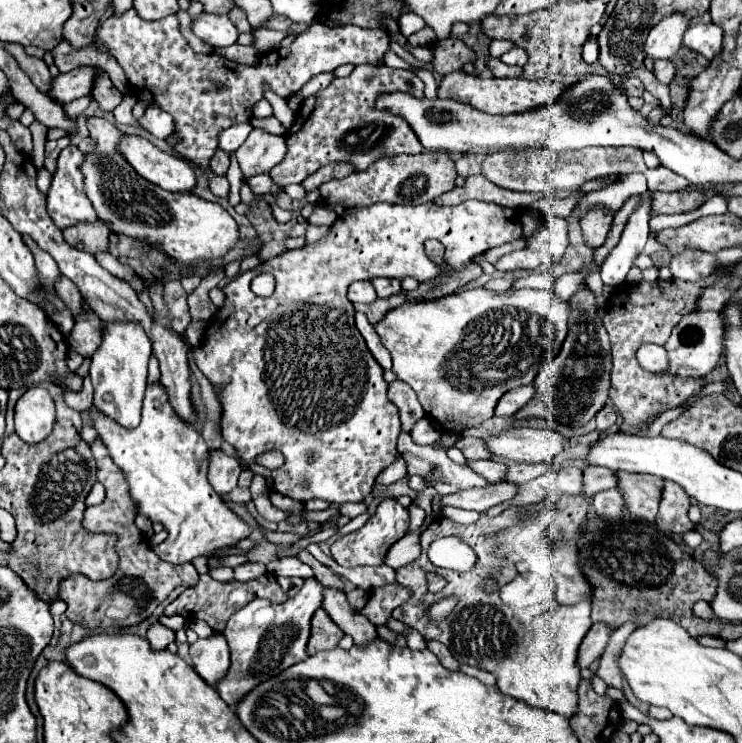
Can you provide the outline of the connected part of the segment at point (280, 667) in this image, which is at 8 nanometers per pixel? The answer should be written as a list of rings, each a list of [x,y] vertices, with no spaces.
[[[310,577],[304,587],[284,603],[270,603],[268,599],[254,599],[236,611],[222,631],[230,647],[230,669],[224,679],[216,683],[220,697],[236,707],[240,697],[250,693],[262,681],[282,673],[300,659],[306,659],[306,641],[310,637],[310,617],[322,603],[322,585]]]

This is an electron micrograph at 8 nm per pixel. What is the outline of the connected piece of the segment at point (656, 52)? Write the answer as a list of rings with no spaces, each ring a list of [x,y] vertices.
[[[670,15],[662,19],[648,33],[648,39],[644,43],[646,57],[654,61],[672,59],[682,45],[682,35],[686,29],[688,29],[688,19],[682,15]]]

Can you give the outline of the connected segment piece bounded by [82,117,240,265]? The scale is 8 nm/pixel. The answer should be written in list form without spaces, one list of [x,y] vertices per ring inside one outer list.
[[[88,117],[86,127],[96,139],[96,153],[82,163],[86,195],[92,201],[98,217],[108,221],[114,233],[134,239],[160,243],[162,249],[182,265],[198,265],[224,257],[240,241],[238,223],[218,203],[200,199],[192,193],[170,193],[140,177],[126,159],[116,151],[120,131],[102,117]]]

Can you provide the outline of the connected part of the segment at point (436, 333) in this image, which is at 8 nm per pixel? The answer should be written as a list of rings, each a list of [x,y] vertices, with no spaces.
[[[478,287],[460,293],[456,291],[456,295],[446,295],[436,301],[402,303],[388,311],[374,329],[392,355],[392,371],[396,377],[416,391],[426,415],[430,415],[442,429],[450,431],[450,425],[472,427],[484,423],[494,415],[494,407],[506,391],[532,383],[538,371],[560,351],[568,329],[566,325],[568,301],[560,301],[550,289],[520,289],[510,291],[508,295]]]

